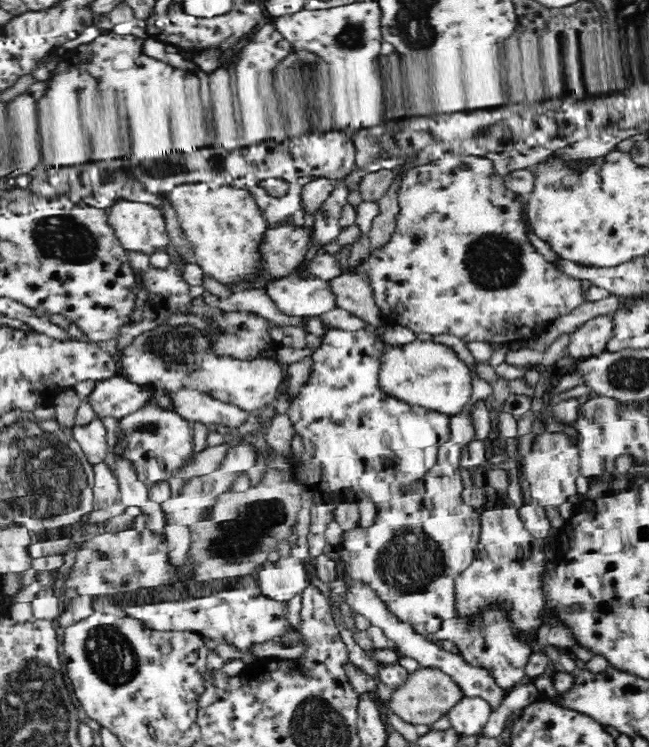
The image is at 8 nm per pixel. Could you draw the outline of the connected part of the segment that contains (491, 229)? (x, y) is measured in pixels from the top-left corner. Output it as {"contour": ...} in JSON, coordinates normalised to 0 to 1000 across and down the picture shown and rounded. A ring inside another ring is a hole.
{"contour":[[[706,209],[693,217],[683,212],[626,233],[615,258],[615,284],[598,321],[536,361],[570,384],[590,434],[622,436],[639,448],[696,447],[716,459],[780,461],[829,451],[849,428],[900,403],[894,376],[869,368],[824,336],[812,319],[800,272],[792,268],[795,260],[775,249],[772,238],[755,214],[727,209]]]}

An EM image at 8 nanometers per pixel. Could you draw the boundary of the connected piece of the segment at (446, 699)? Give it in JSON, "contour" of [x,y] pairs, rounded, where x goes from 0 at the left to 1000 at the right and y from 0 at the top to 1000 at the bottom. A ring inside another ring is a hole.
{"contour":[[[647,893],[632,901],[629,910],[616,921],[606,924],[601,944],[606,953],[626,968],[661,973],[681,959],[692,959],[692,953],[715,934],[716,926],[709,917],[681,894]]]}

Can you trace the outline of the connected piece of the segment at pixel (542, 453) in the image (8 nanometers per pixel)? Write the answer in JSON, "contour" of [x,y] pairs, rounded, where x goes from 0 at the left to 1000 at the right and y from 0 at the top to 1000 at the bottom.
{"contour":[[[869,578],[835,580],[824,585],[818,605],[806,613],[806,631],[812,637],[818,665],[832,677],[863,677],[891,659],[888,640],[894,637],[892,602]]]}

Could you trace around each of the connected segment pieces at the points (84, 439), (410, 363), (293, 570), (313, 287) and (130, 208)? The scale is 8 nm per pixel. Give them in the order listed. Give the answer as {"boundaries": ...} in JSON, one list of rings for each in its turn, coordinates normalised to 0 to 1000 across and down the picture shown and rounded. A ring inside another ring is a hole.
{"boundaries":[[[[146,558],[129,570],[114,569],[111,574],[112,585],[123,593],[142,621],[157,618],[166,610],[166,581],[154,558]]],[[[641,455],[621,465],[595,463],[584,507],[589,522],[598,529],[626,541],[698,557],[715,549],[718,541],[729,539],[729,497],[706,478],[696,463]]],[[[450,743],[430,747],[427,752],[407,752],[394,772],[401,776],[404,794],[424,803],[447,805],[487,780],[478,774],[471,756]]],[[[455,363],[416,376],[407,388],[441,423],[493,423],[512,415],[512,392],[492,372],[465,372]]],[[[188,268],[168,278],[165,296],[196,337],[217,337],[230,344],[247,335],[257,337],[262,316],[247,277]]]]}

